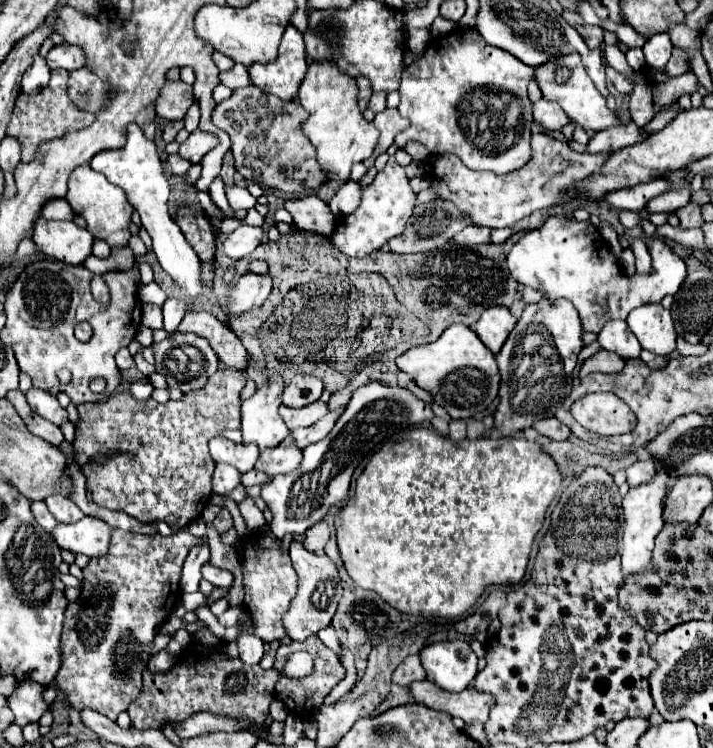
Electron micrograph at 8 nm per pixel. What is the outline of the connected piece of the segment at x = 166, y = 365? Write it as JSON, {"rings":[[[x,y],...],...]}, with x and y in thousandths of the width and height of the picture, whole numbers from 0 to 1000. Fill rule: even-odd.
{"rings":[[[247,443],[224,459],[213,459],[213,469],[216,469],[216,477],[219,477],[219,483],[216,483],[219,496],[233,504],[233,512],[236,512],[238,520],[247,517],[255,525],[281,520],[283,515],[289,515],[292,504],[297,504],[306,496],[306,475],[300,472],[300,467],[295,464],[295,459],[286,451],[278,451],[272,445]],[[264,464],[266,464],[266,477],[261,472]]]}

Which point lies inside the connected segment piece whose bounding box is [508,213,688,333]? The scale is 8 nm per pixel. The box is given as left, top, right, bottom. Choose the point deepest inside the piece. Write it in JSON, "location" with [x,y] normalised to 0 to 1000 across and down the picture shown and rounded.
{"location":[797,346]}

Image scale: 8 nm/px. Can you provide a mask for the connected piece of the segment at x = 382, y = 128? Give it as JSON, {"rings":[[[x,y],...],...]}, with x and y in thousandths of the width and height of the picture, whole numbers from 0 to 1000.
{"rings":[[[539,146],[536,151],[530,151],[530,154],[525,156],[525,170],[533,175],[533,186],[530,186],[530,191],[527,191],[527,199],[525,199],[522,210],[513,213],[511,221],[513,221],[513,223],[525,223],[525,213],[527,213],[533,205],[544,202],[544,197],[553,191],[555,180],[564,178],[572,167],[575,167],[575,162],[567,159],[555,146]]]}

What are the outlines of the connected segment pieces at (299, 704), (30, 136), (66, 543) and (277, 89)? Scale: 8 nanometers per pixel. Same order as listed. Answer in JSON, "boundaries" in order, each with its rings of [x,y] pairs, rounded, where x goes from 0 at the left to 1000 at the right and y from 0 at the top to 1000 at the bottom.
{"boundaries":[[[[440,849],[440,852],[432,852],[429,857],[410,857],[407,862],[396,862],[396,865],[390,868],[384,892],[387,892],[390,897],[396,897],[396,892],[398,892],[398,886],[401,886],[401,878],[404,878],[407,873],[412,873],[412,870],[432,870],[432,873],[440,878],[440,884],[443,884],[440,897],[438,897],[438,902],[432,902],[432,905],[426,905],[426,908],[393,905],[393,910],[387,913],[387,929],[393,932],[393,937],[398,937],[404,953],[418,956],[418,959],[432,959],[438,951],[443,951],[443,948],[452,943],[454,932],[466,924],[466,918],[482,908],[485,894],[482,894],[482,889],[477,886],[474,876],[471,876],[466,868],[460,868],[443,849]]],[[[87,92],[76,95],[70,111],[50,130],[36,130],[34,124],[25,127],[25,135],[14,159],[11,180],[20,180],[31,189],[31,215],[42,215],[42,210],[48,210],[48,199],[53,199],[59,189],[95,178],[98,172],[118,172],[121,167],[126,167],[126,162],[132,162],[129,151],[112,148],[98,135],[98,130],[93,132],[93,98],[95,95],[87,95]]],[[[118,691],[109,699],[81,699],[73,710],[84,734],[101,739],[118,739],[123,745],[140,745],[154,726],[154,705],[132,691]]],[[[401,33],[387,82],[356,84],[348,90],[353,111],[367,122],[393,130],[396,135],[410,135],[415,130],[429,92],[432,87],[424,44],[412,33]]]]}

